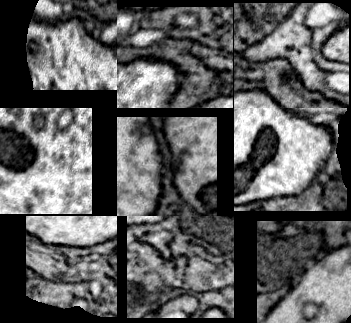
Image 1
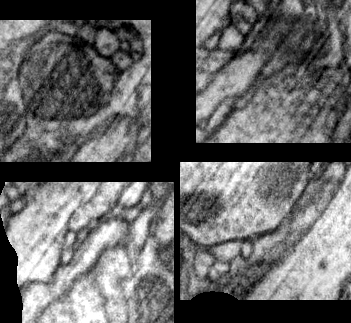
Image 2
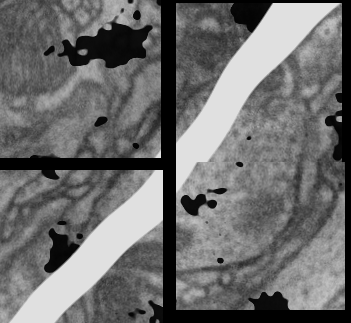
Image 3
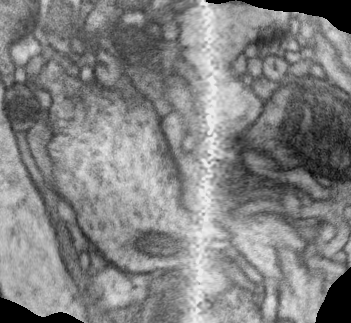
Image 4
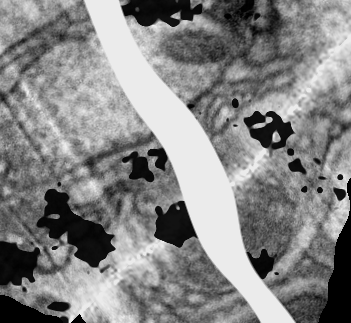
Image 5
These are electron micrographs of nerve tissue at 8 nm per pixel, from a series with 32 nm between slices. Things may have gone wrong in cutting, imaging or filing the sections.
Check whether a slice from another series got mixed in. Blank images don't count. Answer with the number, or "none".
1

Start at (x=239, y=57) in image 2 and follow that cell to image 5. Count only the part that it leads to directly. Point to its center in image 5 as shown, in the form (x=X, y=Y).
(x=83, y=191)

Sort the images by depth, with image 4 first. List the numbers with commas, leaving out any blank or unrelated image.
4, 5, 3, 2

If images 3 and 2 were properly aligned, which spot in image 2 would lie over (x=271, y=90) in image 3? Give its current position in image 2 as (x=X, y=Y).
(x=319, y=58)

